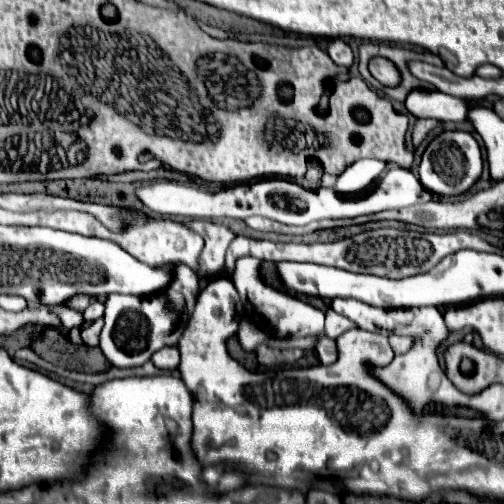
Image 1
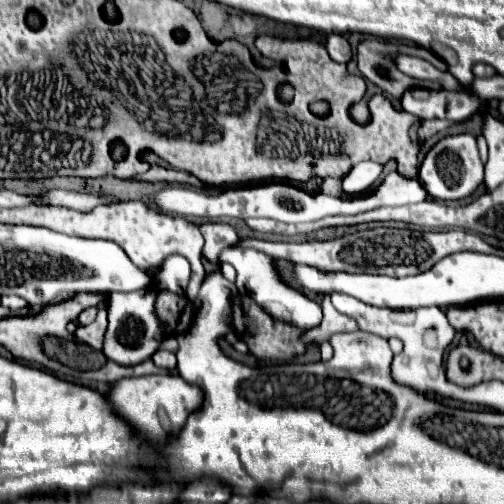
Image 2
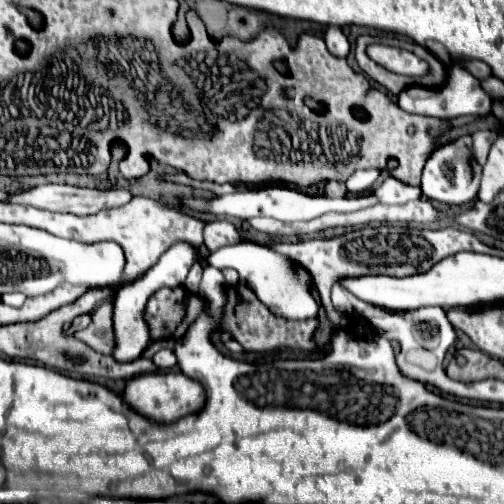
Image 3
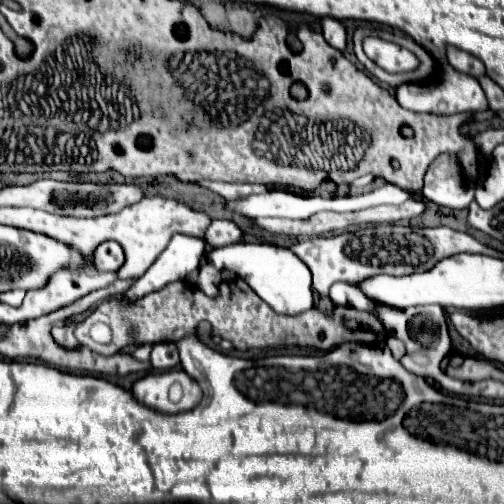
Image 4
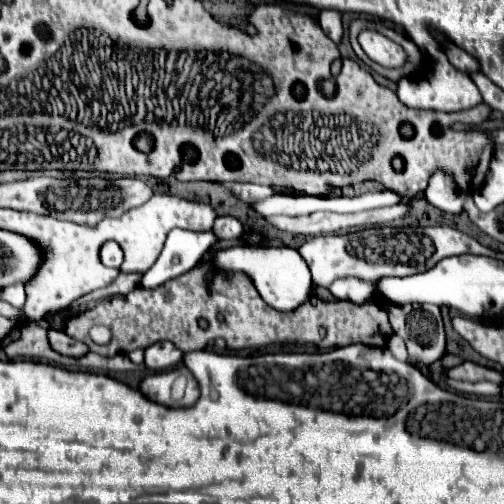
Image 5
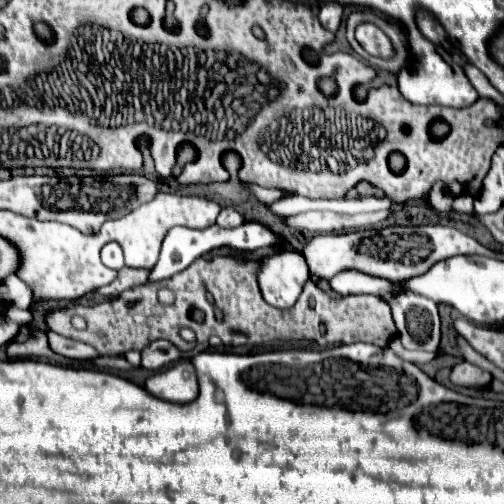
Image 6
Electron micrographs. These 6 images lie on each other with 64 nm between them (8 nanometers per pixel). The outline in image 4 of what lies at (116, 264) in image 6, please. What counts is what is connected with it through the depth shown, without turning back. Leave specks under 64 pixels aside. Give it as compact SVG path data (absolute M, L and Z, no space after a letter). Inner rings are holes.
M102 242L92 256L92 266L98 272L118 272L122 262L124 262L124 254L116 242Z

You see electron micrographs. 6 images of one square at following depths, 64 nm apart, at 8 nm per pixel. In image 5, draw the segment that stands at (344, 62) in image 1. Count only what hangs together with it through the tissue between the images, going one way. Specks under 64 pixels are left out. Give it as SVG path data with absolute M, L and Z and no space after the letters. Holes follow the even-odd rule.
M320 12L320 26L322 26L324 34L332 42L340 44L344 30L342 30L342 22L340 22L340 14L338 12Z

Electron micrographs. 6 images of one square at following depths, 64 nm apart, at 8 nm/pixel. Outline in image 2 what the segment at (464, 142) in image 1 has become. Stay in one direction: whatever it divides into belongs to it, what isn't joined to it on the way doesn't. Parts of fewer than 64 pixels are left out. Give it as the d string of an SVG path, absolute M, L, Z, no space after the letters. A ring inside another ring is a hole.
M456 134L456 136L446 136L440 142L436 142L426 154L420 166L418 178L424 190L436 200L468 198L484 180L484 164L478 154L476 138L472 134Z

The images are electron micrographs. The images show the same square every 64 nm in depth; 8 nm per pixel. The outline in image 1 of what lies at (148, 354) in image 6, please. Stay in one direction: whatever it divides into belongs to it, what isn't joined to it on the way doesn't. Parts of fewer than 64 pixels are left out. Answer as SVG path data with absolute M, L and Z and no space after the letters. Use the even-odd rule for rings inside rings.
M166 346L162 350L158 350L154 356L152 356L152 362L156 368L162 368L162 370L174 370L178 368L180 364L180 350L176 346Z

